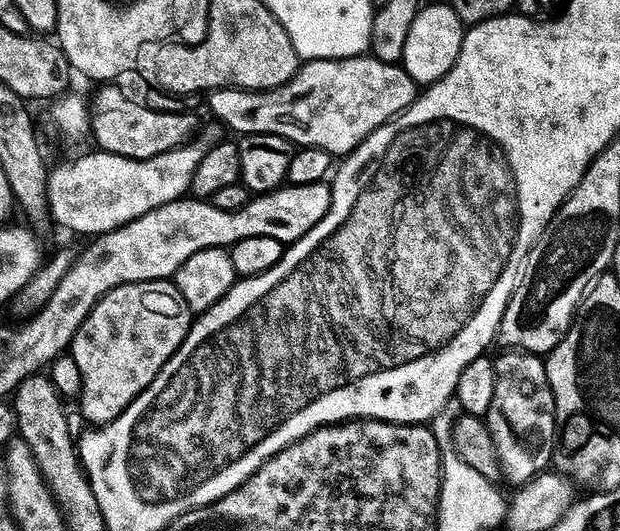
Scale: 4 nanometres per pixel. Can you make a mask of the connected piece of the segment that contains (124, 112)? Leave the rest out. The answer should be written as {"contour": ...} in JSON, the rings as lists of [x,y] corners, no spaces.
{"contour":[[[107,84],[102,87],[103,90],[99,95],[94,96],[94,110],[91,119],[91,128],[93,138],[99,141],[98,149],[100,151],[116,154],[117,156],[125,156],[132,158],[138,162],[144,162],[150,158],[156,158],[162,154],[167,154],[170,150],[181,150],[184,146],[192,141],[191,138],[195,134],[195,129],[198,128],[199,122],[191,114],[166,114],[163,110],[150,110],[147,106],[142,106],[139,102],[134,102],[131,98],[126,98],[119,91],[120,87],[115,84]]]}

